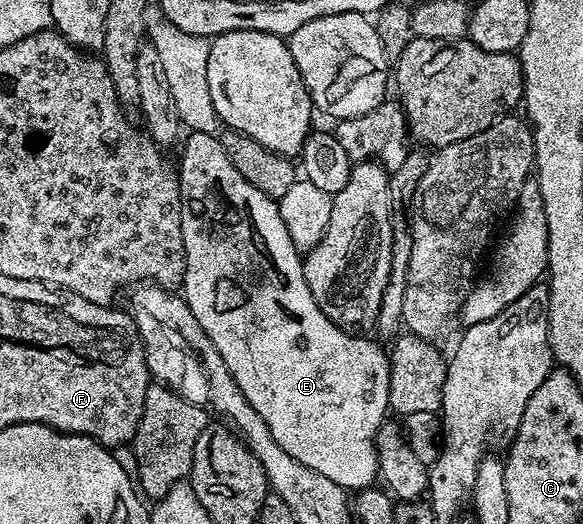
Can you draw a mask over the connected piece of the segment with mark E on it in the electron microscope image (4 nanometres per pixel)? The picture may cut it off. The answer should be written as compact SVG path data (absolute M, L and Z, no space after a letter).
M191 133L188 141L182 142L183 159L177 163L179 175L179 194L183 200L183 218L181 219L181 235L185 247L185 263L187 270L183 276L181 296L193 311L197 323L201 323L203 334L217 347L221 359L225 359L225 367L233 375L237 387L245 395L245 399L257 411L265 423L265 427L271 432L271 437L289 455L293 455L295 461L300 461L305 467L325 475L325 479L333 479L348 491L358 491L372 488L376 484L379 472L379 460L375 454L375 436L389 413L391 396L389 395L389 381L391 379L391 362L386 348L378 345L378 340L370 341L367 335L352 335L346 333L341 327L337 327L321 311L317 299L313 299L311 290L312 282L305 272L305 261L300 250L295 248L293 239L289 239L289 231L285 231L285 223L279 214L279 202L274 197L265 195L249 183L233 167L229 155L225 151L222 140L214 133Z

